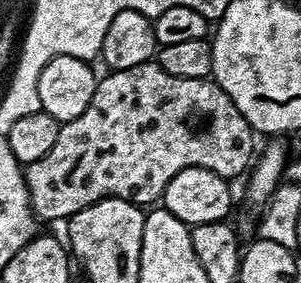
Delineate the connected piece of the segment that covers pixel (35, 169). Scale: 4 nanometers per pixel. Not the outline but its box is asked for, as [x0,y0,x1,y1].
[24,60,254,222]

